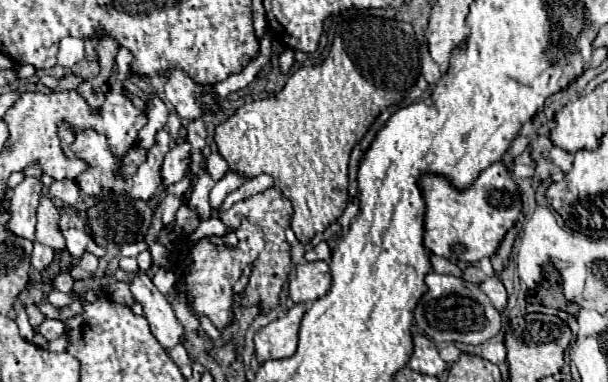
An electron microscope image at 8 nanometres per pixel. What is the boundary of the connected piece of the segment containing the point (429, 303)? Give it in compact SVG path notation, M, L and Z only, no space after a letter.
M435 271L425 275L427 293L419 299L413 315L415 323L421 329L423 335L427 335L433 341L453 341L453 343L465 343L465 345L481 345L495 337L501 329L501 315L499 311L507 305L507 291L499 277L487 277L479 287L473 283L467 283L453 275L439 275Z

